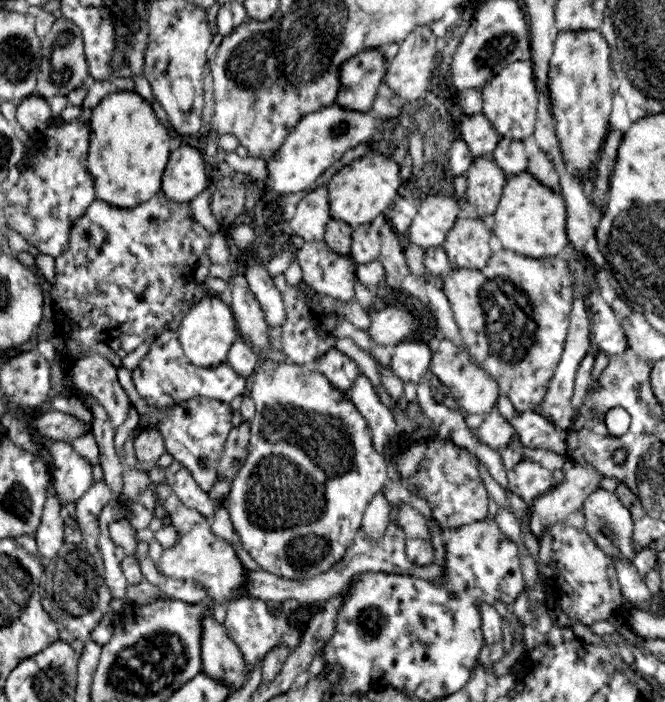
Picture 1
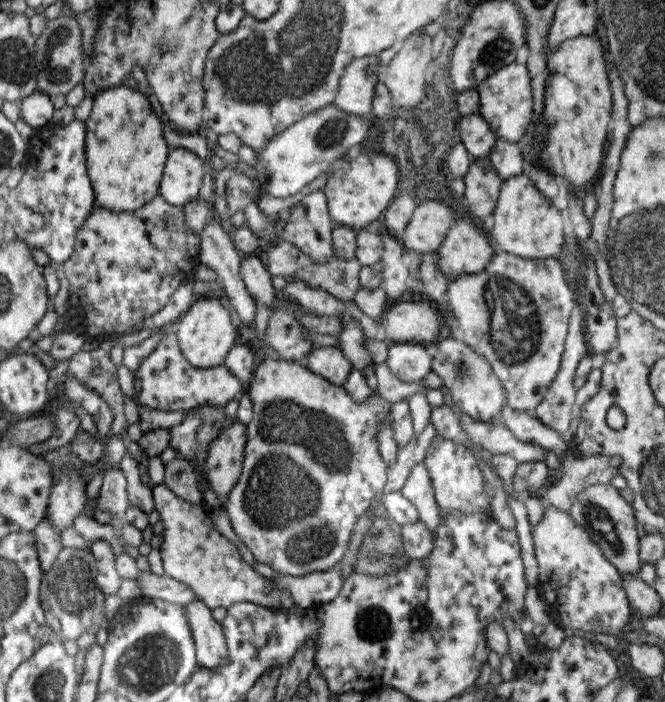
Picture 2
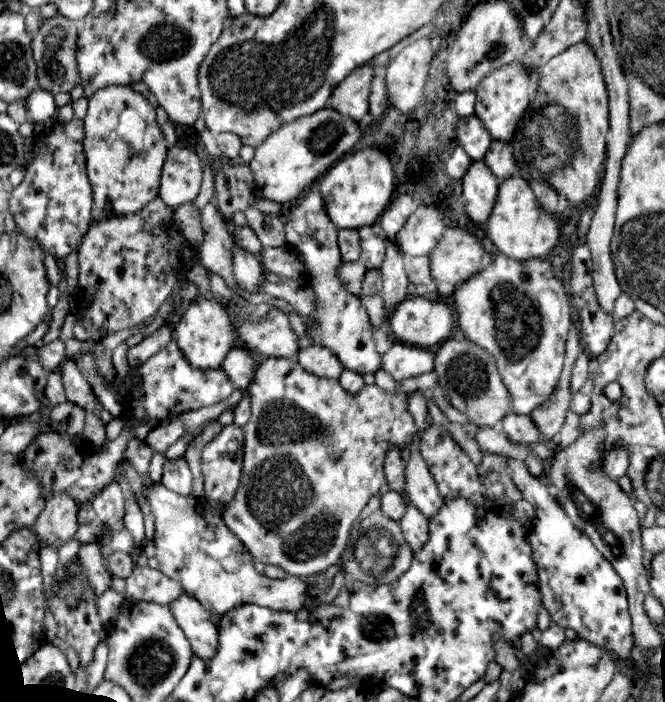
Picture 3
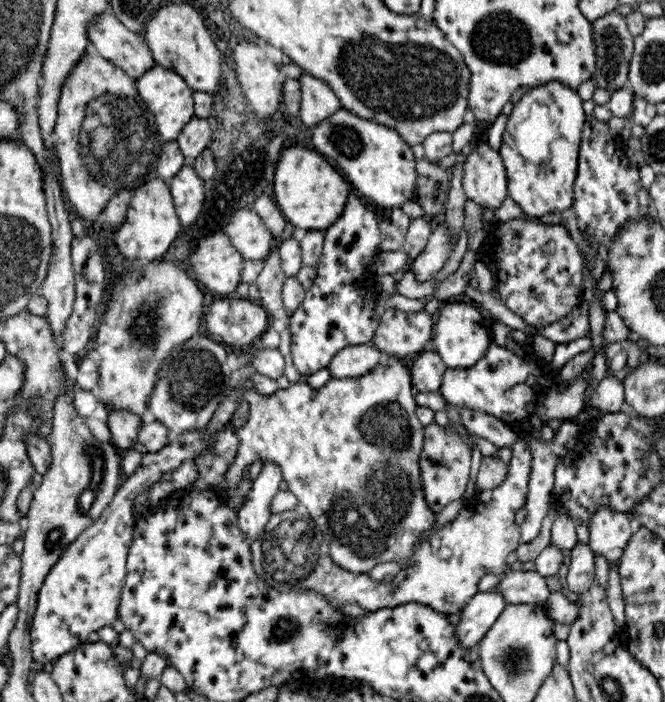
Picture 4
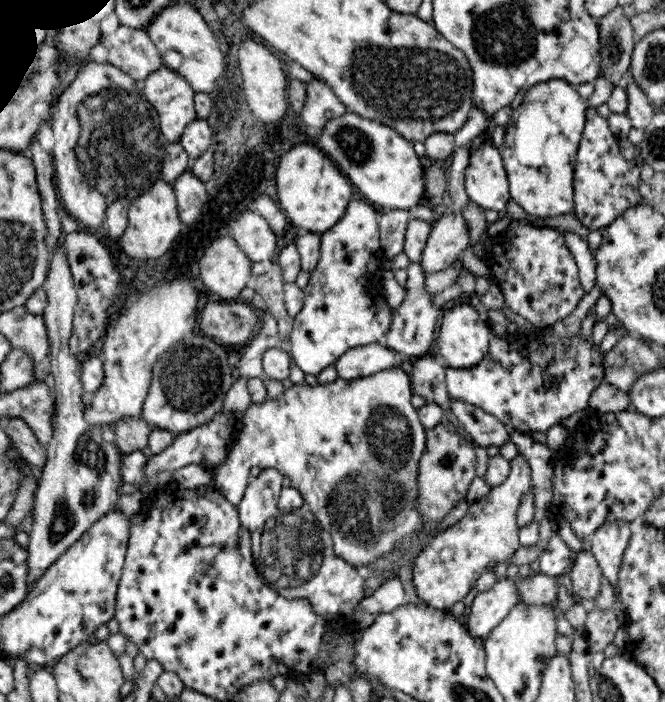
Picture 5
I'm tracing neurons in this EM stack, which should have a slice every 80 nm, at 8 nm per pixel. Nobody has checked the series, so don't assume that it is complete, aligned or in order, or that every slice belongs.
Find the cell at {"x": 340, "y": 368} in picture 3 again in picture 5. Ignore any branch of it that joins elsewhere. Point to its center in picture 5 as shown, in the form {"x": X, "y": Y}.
{"x": 359, "y": 362}

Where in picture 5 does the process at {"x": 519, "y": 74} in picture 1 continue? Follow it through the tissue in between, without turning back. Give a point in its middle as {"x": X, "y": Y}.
{"x": 168, "y": 93}

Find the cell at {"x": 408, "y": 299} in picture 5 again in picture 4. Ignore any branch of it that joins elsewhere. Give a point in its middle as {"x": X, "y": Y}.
{"x": 399, "y": 333}

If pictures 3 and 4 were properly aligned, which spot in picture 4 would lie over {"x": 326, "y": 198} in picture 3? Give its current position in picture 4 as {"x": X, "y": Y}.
{"x": 338, "y": 198}

